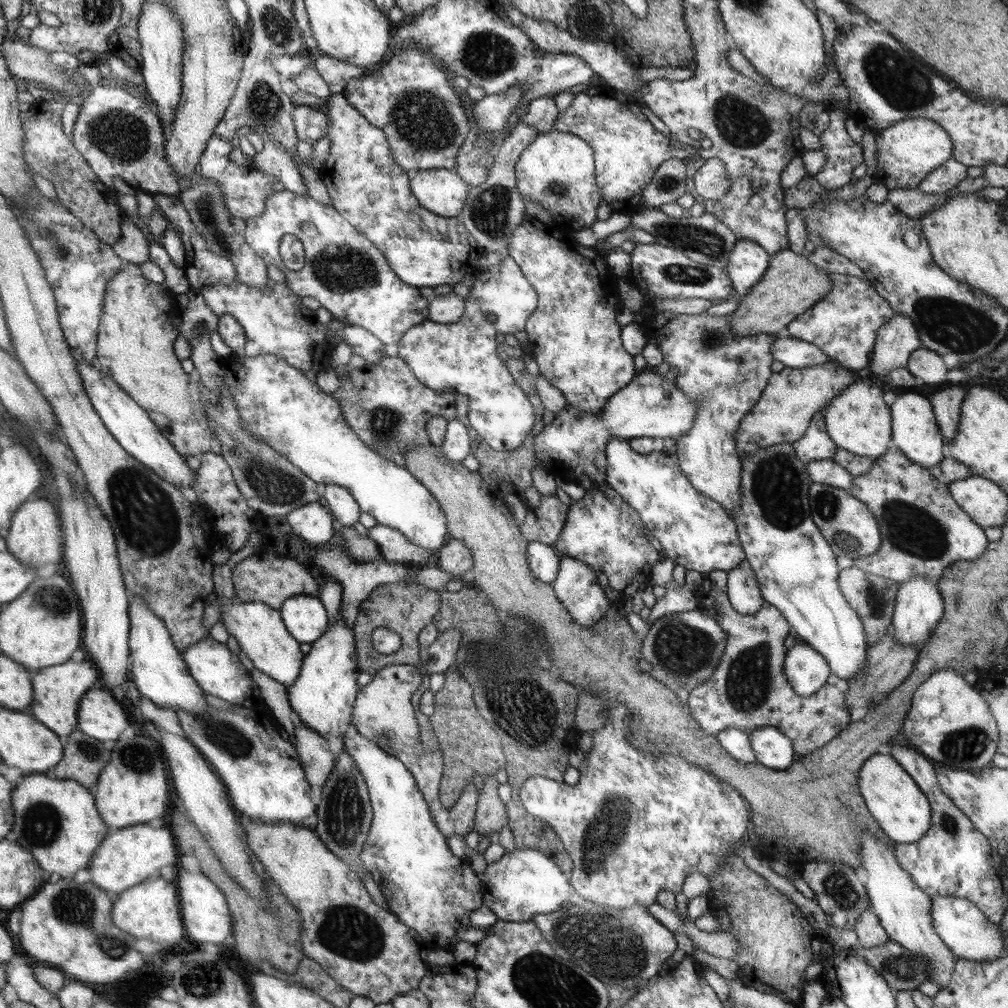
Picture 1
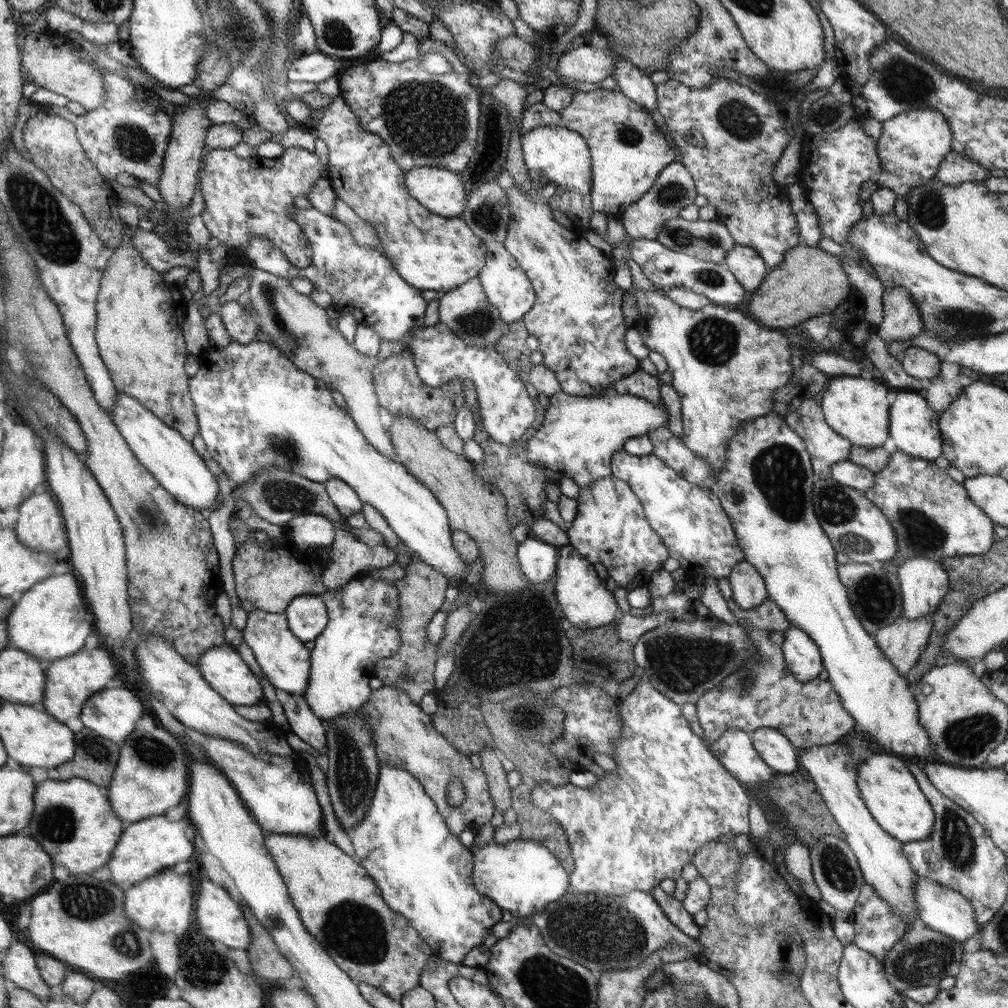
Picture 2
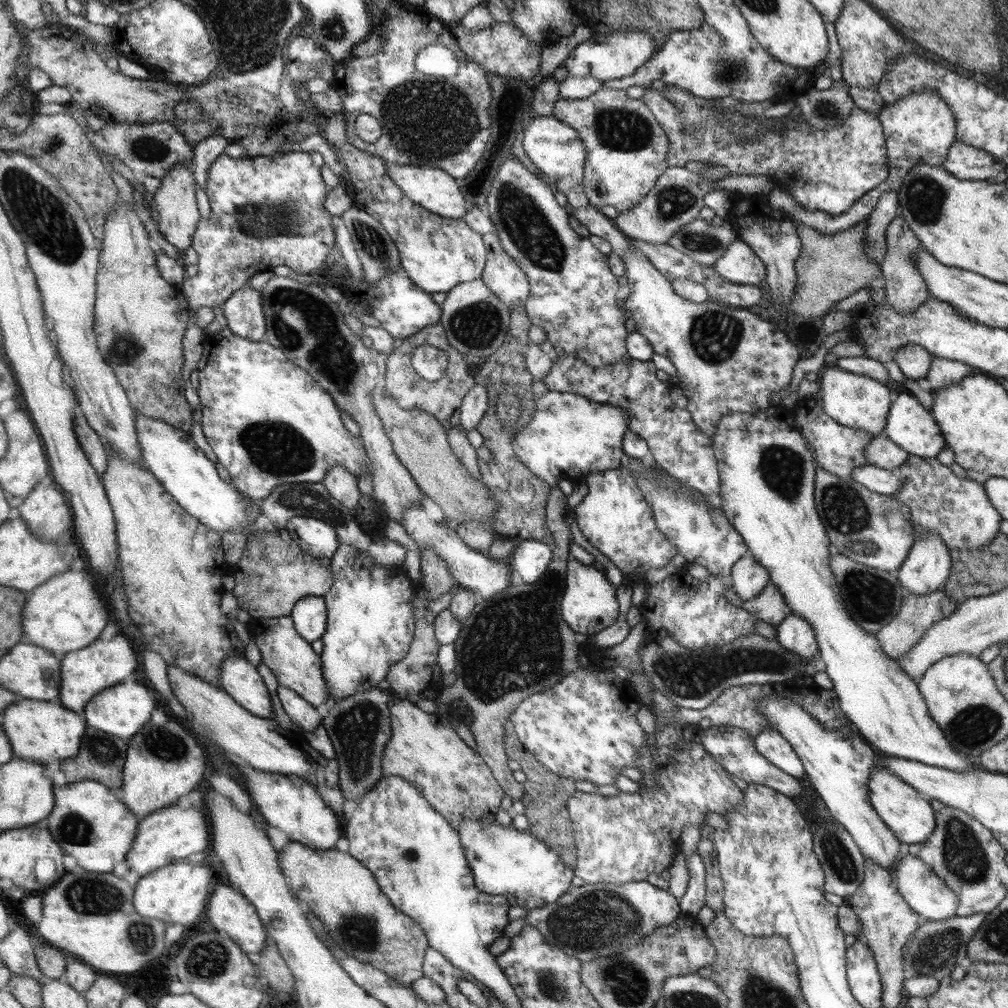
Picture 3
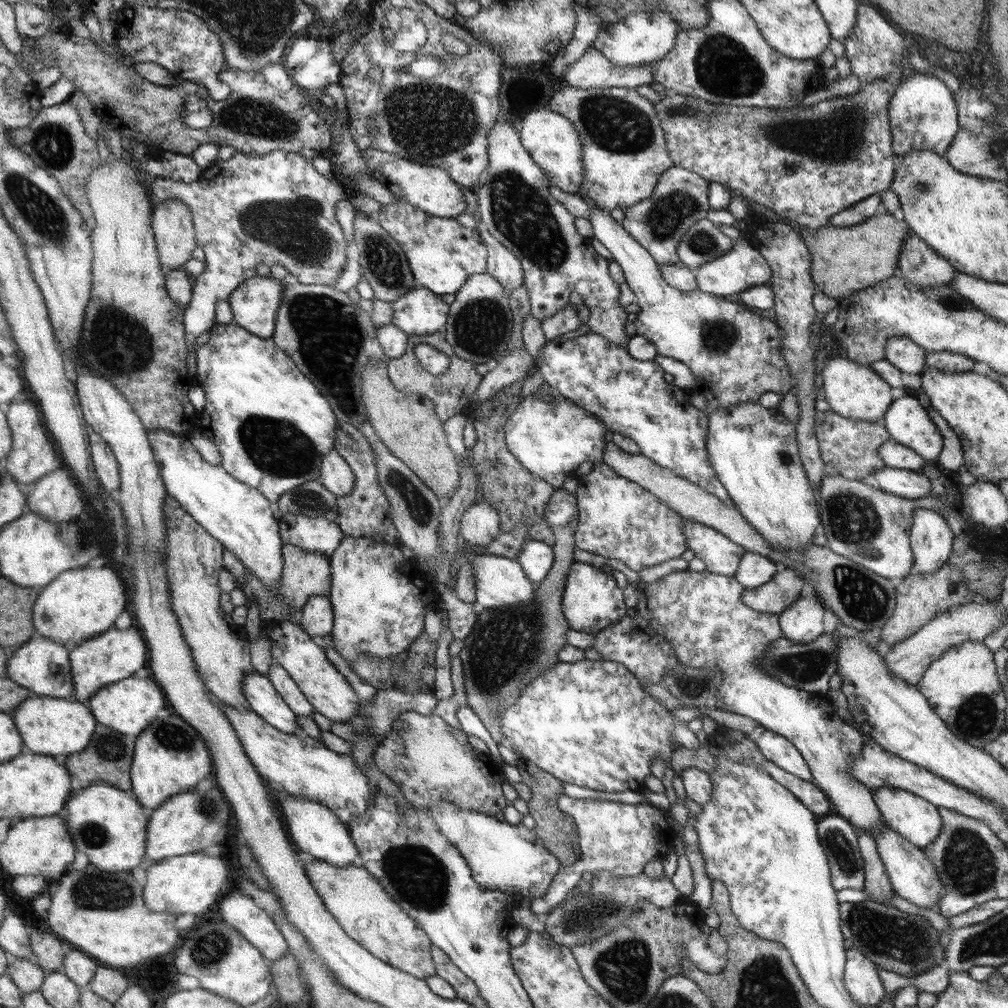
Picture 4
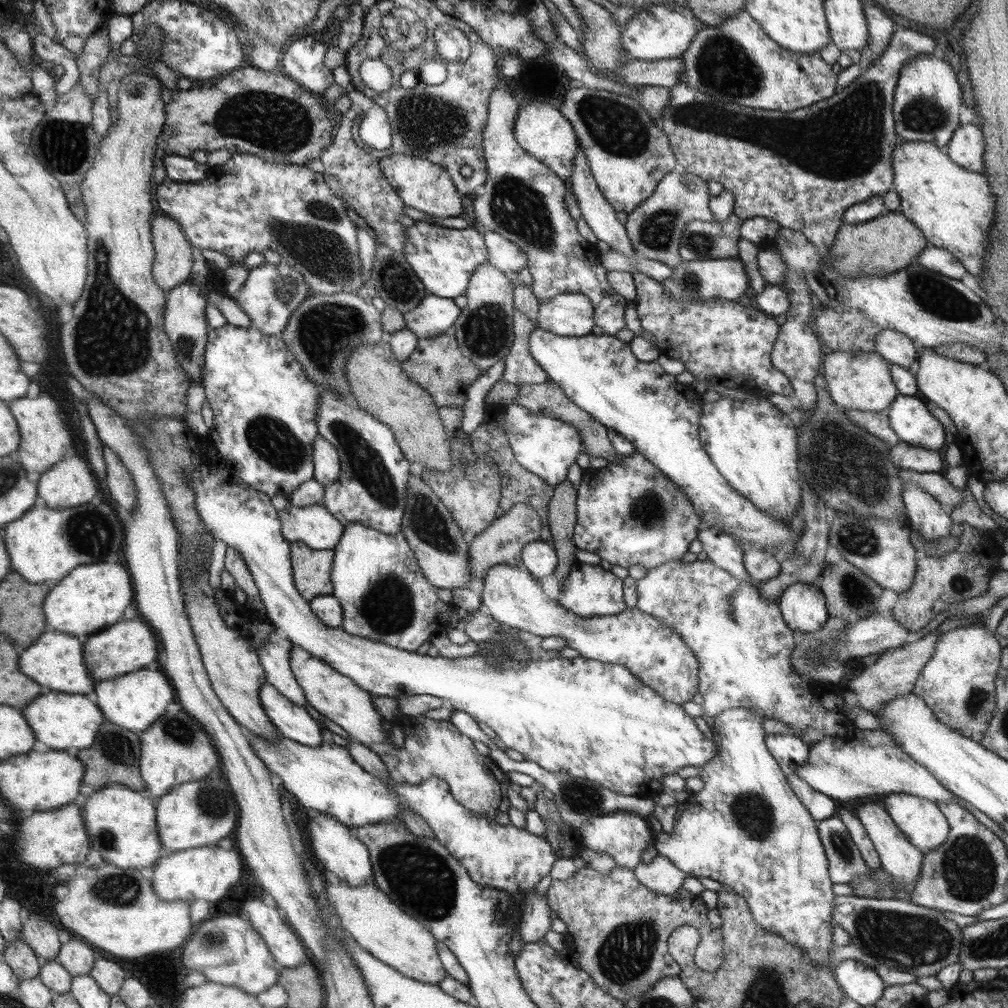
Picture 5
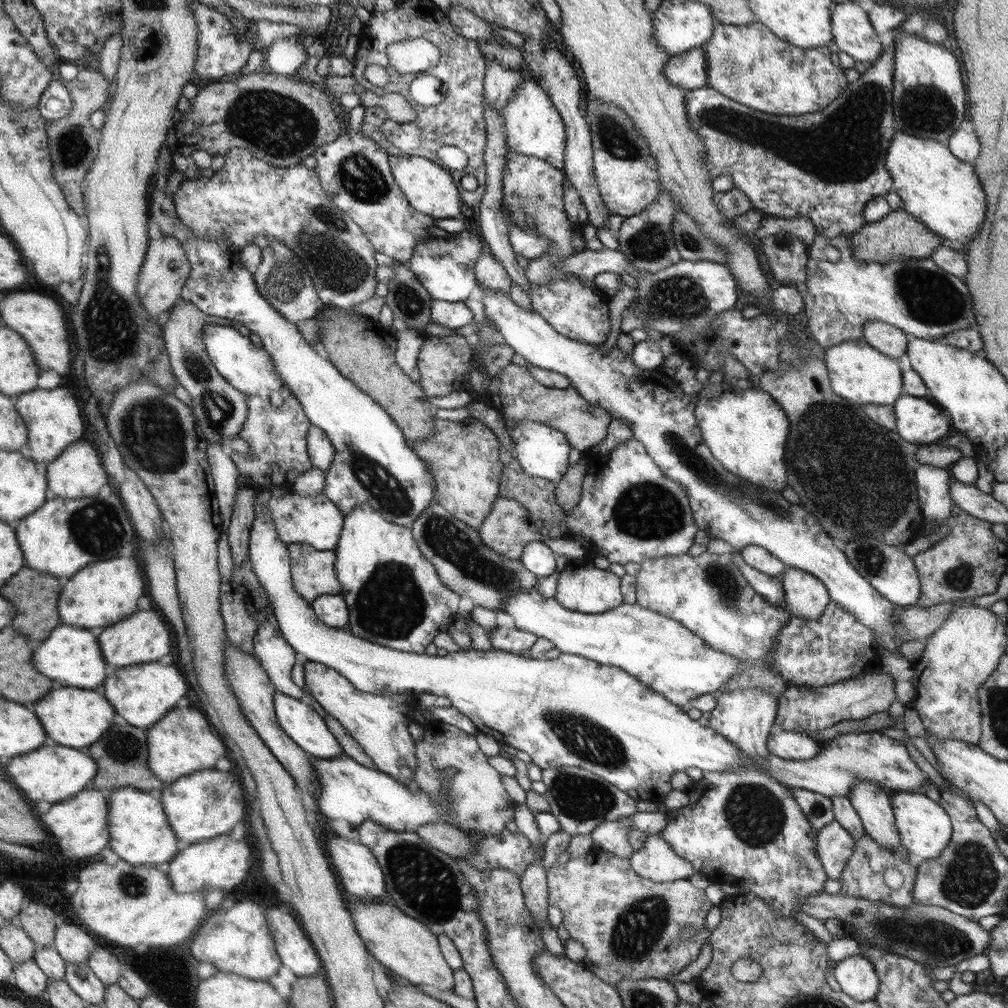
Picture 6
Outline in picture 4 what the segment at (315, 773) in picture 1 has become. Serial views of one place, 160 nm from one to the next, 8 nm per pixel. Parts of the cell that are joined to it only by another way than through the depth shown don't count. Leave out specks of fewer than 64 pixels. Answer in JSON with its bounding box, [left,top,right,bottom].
[267,662,313,716]

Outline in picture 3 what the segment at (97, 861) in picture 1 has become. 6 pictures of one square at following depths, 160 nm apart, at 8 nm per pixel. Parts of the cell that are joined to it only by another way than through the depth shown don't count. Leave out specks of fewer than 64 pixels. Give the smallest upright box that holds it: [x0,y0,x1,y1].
[125,805,211,877]

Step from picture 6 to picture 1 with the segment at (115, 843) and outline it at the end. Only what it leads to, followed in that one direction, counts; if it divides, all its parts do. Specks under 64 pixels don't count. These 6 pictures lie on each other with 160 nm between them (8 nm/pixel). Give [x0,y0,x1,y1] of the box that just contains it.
[6,773,110,879]

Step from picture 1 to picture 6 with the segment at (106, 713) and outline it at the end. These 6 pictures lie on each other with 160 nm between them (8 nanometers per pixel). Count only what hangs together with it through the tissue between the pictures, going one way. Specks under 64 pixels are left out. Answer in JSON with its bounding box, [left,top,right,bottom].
[103,662,188,728]

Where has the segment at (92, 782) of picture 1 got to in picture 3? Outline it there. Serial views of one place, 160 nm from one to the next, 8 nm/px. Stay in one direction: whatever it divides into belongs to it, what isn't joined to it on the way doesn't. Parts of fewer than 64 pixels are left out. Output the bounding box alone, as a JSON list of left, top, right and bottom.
[60,726,128,792]

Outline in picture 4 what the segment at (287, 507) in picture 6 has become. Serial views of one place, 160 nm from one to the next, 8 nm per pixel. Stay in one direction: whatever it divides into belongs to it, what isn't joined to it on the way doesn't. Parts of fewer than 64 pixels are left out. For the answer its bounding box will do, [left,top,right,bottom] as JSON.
[279,514,343,555]

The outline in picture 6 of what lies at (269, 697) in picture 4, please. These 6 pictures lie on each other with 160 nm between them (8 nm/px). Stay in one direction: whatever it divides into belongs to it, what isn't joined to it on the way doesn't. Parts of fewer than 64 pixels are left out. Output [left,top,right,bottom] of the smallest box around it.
[274,692,344,759]

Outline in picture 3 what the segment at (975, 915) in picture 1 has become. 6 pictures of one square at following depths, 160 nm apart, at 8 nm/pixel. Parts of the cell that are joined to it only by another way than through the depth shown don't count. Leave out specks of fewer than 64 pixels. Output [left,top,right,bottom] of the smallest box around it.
[894,850,957,921]

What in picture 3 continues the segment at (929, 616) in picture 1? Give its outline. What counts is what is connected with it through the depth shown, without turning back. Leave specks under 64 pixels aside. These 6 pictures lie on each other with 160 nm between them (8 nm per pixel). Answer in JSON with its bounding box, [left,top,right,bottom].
[898,536,952,596]

